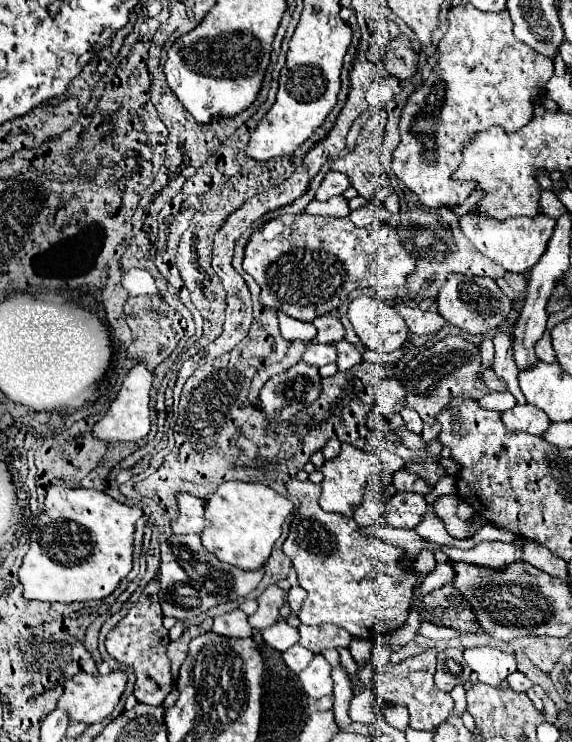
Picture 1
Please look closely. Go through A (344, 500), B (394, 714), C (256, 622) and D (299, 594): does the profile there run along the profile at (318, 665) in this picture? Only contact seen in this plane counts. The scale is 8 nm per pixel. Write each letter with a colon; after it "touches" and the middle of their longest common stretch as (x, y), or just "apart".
A: apart
B: apart
C: apart
D: apart

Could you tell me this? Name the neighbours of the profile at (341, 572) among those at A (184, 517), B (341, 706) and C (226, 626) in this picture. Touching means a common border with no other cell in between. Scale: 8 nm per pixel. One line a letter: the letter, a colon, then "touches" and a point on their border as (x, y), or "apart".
A: apart
B: apart
C: apart

